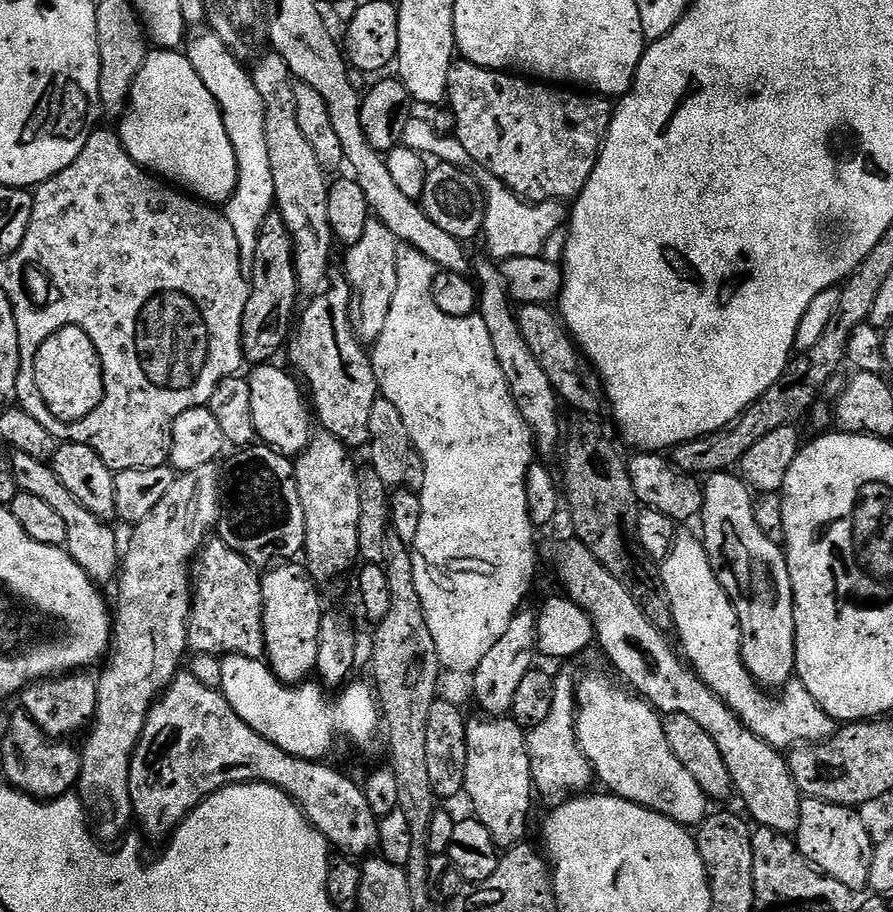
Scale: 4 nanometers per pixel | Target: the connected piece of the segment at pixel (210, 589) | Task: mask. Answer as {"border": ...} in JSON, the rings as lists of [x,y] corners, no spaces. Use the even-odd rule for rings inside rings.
{"border":[[[212,538],[200,549],[194,564],[194,595],[192,597],[192,619],[188,621],[188,647],[204,656],[245,656],[261,659],[264,656],[264,627],[262,626],[262,576],[242,554],[230,550],[219,538]]]}

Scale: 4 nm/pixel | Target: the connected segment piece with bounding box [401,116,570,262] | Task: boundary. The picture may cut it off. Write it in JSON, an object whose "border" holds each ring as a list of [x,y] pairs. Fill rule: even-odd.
{"border":[[[413,116],[408,120],[403,130],[401,145],[420,155],[430,157],[439,163],[458,165],[464,168],[476,179],[478,186],[484,192],[484,227],[482,229],[482,241],[489,257],[497,262],[503,262],[510,258],[534,258],[545,250],[544,243],[565,227],[570,212],[559,200],[547,200],[541,204],[533,204],[530,200],[524,200],[516,196],[511,190],[504,187],[490,170],[478,166],[455,136],[439,136],[435,128],[426,120]]]}

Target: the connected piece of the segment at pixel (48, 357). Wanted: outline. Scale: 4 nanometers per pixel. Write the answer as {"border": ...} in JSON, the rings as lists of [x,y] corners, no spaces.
{"border":[[[66,326],[44,341],[36,352],[34,378],[39,396],[59,421],[81,421],[101,405],[104,397],[104,371],[100,355],[93,340],[80,327]]]}

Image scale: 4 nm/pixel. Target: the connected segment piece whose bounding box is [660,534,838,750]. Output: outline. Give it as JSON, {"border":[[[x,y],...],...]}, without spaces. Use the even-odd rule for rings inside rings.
{"border":[[[677,535],[670,554],[660,564],[660,577],[672,607],[674,636],[678,644],[678,639],[680,639],[679,647],[682,649],[685,661],[700,677],[702,683],[714,694],[718,694],[718,698],[722,698],[722,702],[726,702],[726,706],[730,706],[730,710],[734,710],[734,714],[738,714],[740,721],[752,733],[765,740],[770,746],[781,750],[791,750],[798,744],[817,744],[819,740],[828,740],[832,737],[838,727],[837,721],[832,720],[830,714],[826,714],[826,710],[822,710],[822,706],[818,706],[818,702],[814,702],[810,690],[806,690],[806,686],[802,686],[800,680],[795,678],[789,680],[783,688],[779,689],[778,694],[773,694],[757,684],[754,677],[746,670],[740,653],[738,614],[734,610],[722,582],[718,582],[718,578],[714,574],[714,566],[706,554],[704,541],[699,535]]]}

